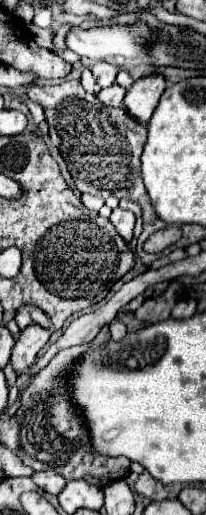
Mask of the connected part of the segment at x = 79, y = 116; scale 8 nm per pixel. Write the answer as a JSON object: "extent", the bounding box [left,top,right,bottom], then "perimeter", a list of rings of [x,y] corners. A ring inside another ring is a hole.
{"extent":[28,79,164,243],"perimeter":[[[78,79],[46,87],[32,85],[28,87],[28,97],[44,107],[52,145],[56,145],[62,153],[74,185],[80,193],[90,193],[102,199],[106,199],[110,193],[116,199],[130,199],[138,203],[144,221],[140,243],[144,243],[154,231],[164,227],[150,205],[150,197],[140,175],[140,153],[146,143],[144,123],[132,119],[132,115],[128,115],[124,107],[104,107],[104,103],[100,103],[96,95],[84,91]]]}

